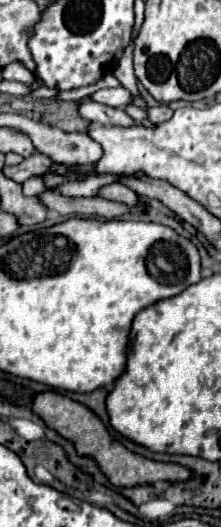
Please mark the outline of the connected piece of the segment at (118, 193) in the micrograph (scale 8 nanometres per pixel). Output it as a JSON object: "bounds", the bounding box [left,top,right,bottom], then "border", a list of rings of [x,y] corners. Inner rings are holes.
{"bounds":[97,182,139,206],"border":[[[119,182],[101,186],[101,190],[97,192],[97,196],[107,198],[107,200],[117,200],[117,202],[123,202],[123,204],[127,204],[127,206],[135,206],[135,204],[139,202],[139,196],[137,196],[131,188],[125,188],[125,186],[119,184]]]}

